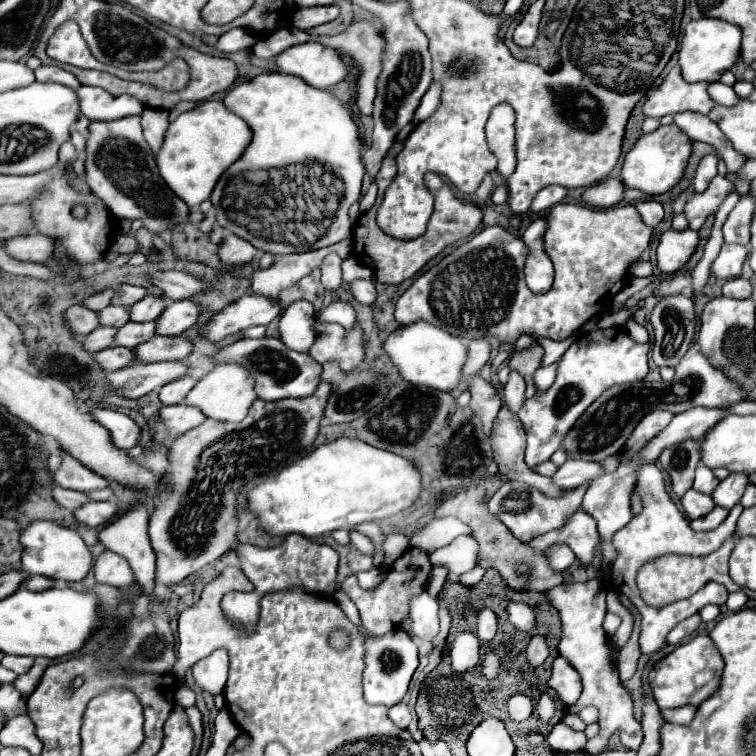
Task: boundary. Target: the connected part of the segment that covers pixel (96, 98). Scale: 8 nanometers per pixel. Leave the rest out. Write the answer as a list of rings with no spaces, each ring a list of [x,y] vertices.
[[[79,86],[77,90],[79,108],[89,120],[117,120],[131,114],[141,114],[143,104],[129,96],[111,96],[107,90],[93,88],[93,86]]]

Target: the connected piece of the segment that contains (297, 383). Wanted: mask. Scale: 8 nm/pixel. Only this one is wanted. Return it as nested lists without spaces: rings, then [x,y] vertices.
[[[241,338],[229,346],[223,346],[213,356],[215,364],[241,364],[247,368],[249,376],[255,380],[255,392],[261,400],[281,400],[281,398],[305,398],[311,396],[321,380],[321,364],[317,364],[311,356],[289,350],[281,344],[279,338]]]

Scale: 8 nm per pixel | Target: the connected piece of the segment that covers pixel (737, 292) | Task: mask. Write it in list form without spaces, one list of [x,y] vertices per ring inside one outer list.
[[[733,278],[723,284],[721,294],[729,296],[729,298],[747,298],[747,296],[751,296],[751,284],[743,278]]]

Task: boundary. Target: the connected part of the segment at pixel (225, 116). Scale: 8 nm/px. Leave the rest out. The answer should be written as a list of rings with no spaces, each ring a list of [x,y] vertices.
[[[205,100],[169,124],[169,130],[157,152],[157,166],[167,186],[189,208],[197,208],[211,196],[219,176],[245,152],[249,142],[251,130],[245,120],[229,112],[219,100]]]

